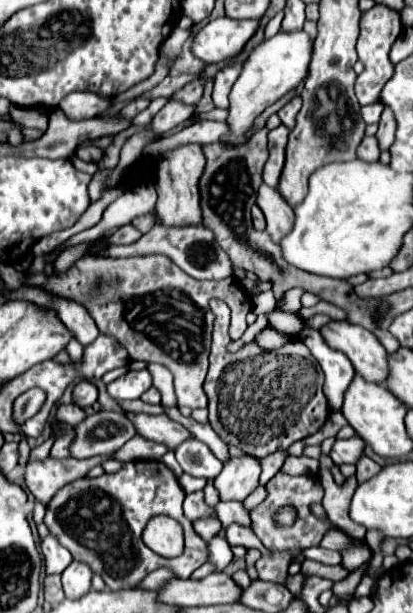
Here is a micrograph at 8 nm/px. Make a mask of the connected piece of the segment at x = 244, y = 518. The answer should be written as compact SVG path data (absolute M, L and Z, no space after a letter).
M218 502L216 506L216 512L218 512L218 518L222 520L224 528L228 528L232 522L238 522L242 526L252 526L252 520L250 520L250 514L244 510L242 502Z

